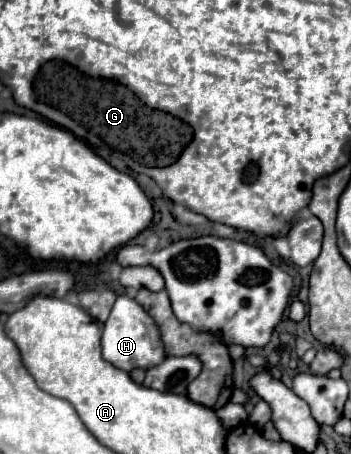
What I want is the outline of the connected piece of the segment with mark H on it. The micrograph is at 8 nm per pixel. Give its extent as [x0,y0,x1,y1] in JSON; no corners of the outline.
[101,294,167,372]

